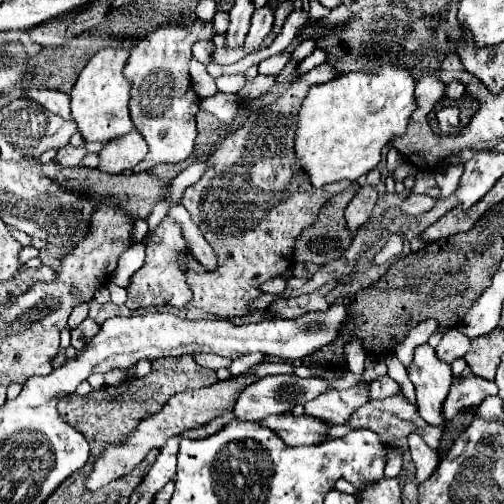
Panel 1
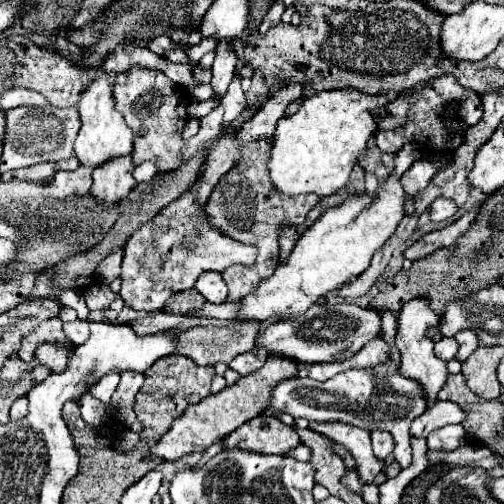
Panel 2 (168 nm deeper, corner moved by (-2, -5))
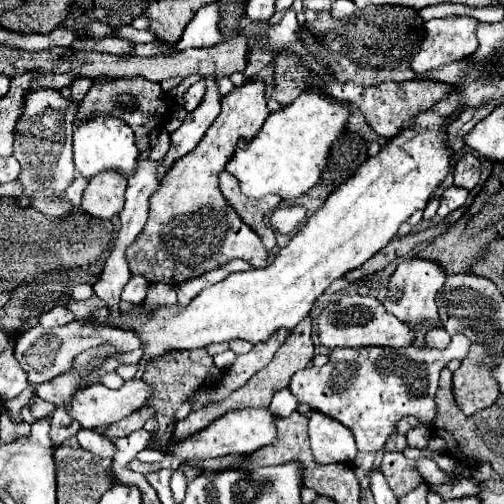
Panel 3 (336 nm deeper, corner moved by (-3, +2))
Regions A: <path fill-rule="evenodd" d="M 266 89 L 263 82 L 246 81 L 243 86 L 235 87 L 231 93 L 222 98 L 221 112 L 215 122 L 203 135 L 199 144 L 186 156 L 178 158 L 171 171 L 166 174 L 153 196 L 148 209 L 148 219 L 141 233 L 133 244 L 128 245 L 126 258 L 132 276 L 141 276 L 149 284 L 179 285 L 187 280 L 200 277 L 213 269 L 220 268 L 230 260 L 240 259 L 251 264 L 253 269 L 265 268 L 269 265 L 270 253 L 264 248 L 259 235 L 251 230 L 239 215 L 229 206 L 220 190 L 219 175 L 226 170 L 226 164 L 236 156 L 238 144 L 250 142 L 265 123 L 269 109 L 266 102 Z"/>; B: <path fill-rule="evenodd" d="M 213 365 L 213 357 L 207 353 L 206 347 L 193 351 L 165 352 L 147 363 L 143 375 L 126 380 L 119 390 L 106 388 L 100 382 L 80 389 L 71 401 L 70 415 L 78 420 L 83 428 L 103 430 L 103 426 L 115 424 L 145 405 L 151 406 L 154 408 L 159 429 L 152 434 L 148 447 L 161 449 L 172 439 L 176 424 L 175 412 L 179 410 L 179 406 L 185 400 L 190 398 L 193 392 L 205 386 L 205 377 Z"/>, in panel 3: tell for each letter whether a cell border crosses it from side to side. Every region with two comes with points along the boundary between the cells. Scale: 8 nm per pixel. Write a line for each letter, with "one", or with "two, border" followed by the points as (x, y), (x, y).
A: one
B: two, border (138, 377), (151, 388), (150, 395), (145, 402), (146, 404)

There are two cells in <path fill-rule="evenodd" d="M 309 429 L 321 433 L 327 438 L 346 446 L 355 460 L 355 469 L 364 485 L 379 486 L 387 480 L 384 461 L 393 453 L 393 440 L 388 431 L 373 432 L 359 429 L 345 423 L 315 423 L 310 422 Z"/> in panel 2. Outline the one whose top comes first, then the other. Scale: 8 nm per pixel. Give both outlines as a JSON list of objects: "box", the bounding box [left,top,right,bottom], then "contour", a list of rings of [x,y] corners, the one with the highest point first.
[{"box":[309,422,387,486],"contour":[[[310,422],[309,429],[321,433],[327,438],[346,446],[355,460],[355,469],[364,485],[379,486],[387,480],[385,477],[386,461],[376,457],[371,445],[371,432],[345,423]]]},{"box":[371,430,393,460],"contour":[[[375,430],[371,432],[371,445],[374,455],[382,460],[393,453],[393,440],[388,431]]]}]

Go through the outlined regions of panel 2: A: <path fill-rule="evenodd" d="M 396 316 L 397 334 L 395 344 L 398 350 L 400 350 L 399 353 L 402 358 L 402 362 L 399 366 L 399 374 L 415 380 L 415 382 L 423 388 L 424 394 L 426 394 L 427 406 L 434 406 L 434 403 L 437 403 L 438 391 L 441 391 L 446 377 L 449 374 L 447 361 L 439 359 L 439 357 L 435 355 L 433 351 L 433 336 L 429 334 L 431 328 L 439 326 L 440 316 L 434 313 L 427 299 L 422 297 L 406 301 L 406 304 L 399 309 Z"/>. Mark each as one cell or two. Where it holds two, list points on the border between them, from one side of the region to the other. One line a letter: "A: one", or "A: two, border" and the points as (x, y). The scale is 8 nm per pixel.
A: one

